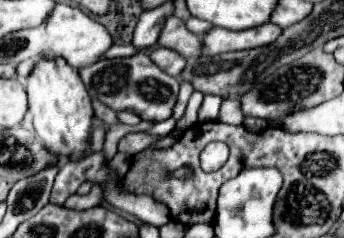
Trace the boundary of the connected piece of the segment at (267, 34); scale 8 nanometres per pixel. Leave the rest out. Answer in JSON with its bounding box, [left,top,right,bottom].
[200,24,282,56]

